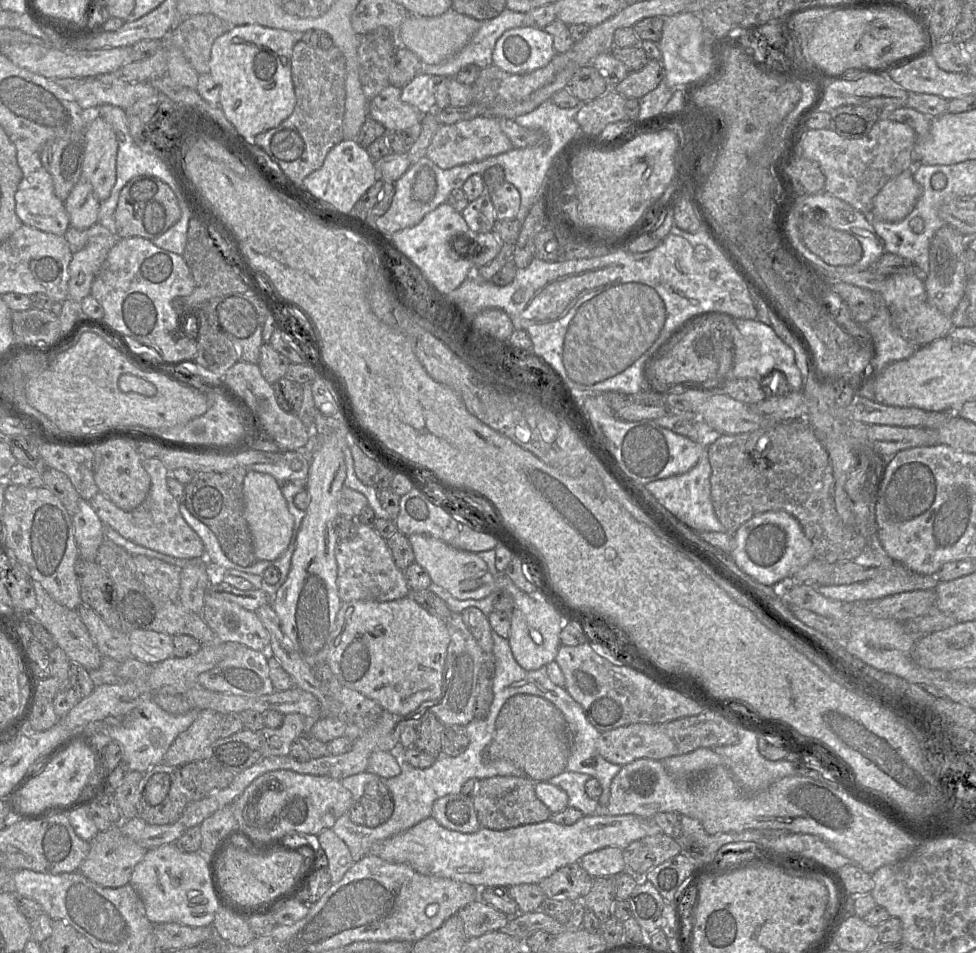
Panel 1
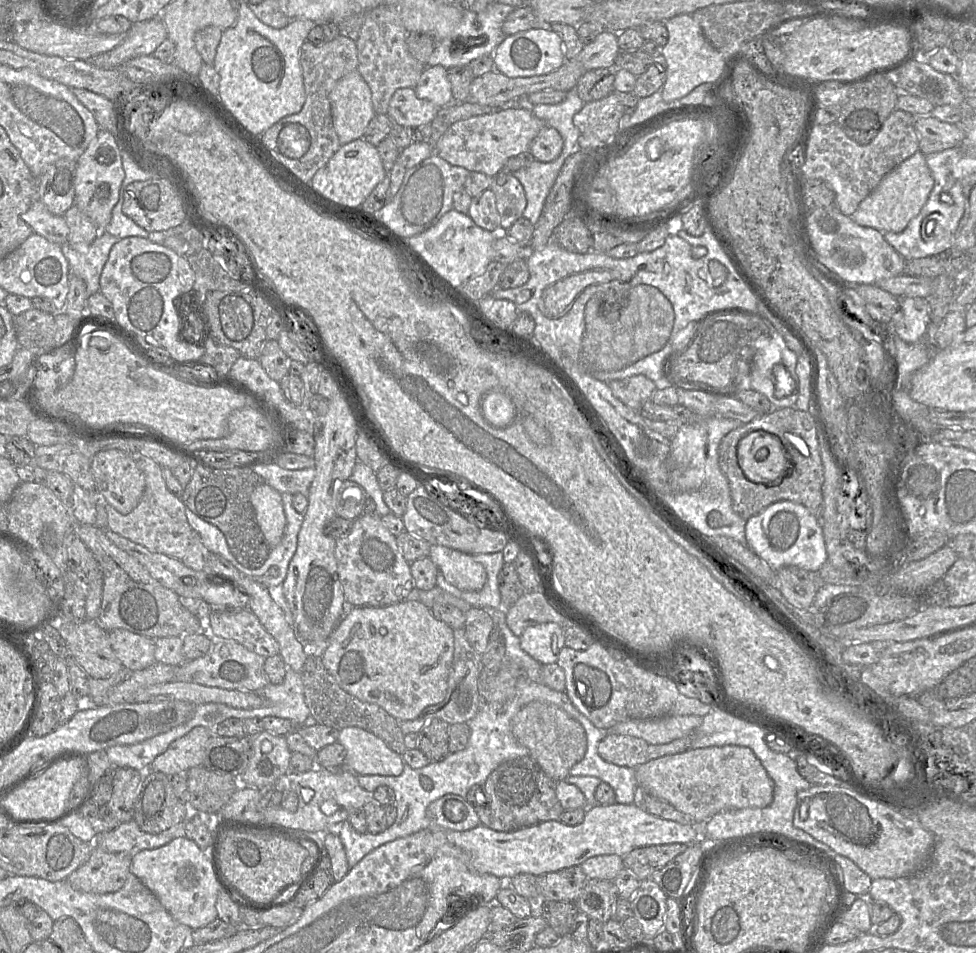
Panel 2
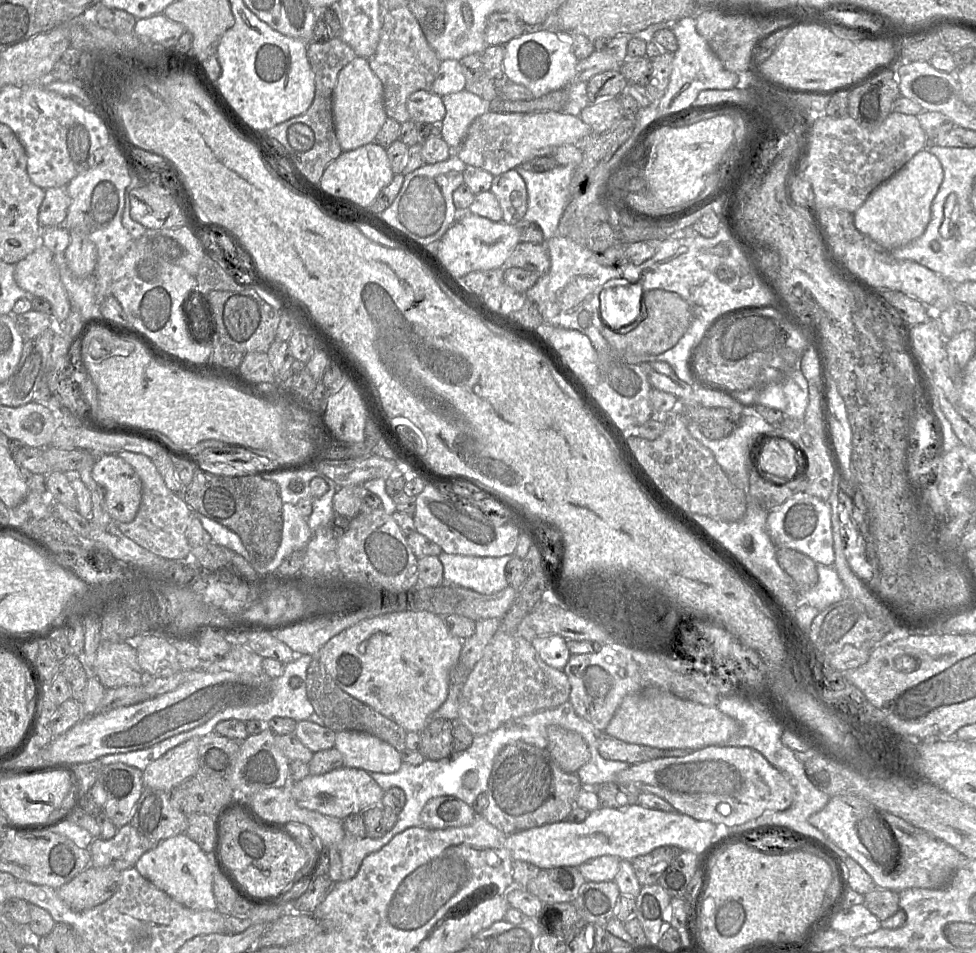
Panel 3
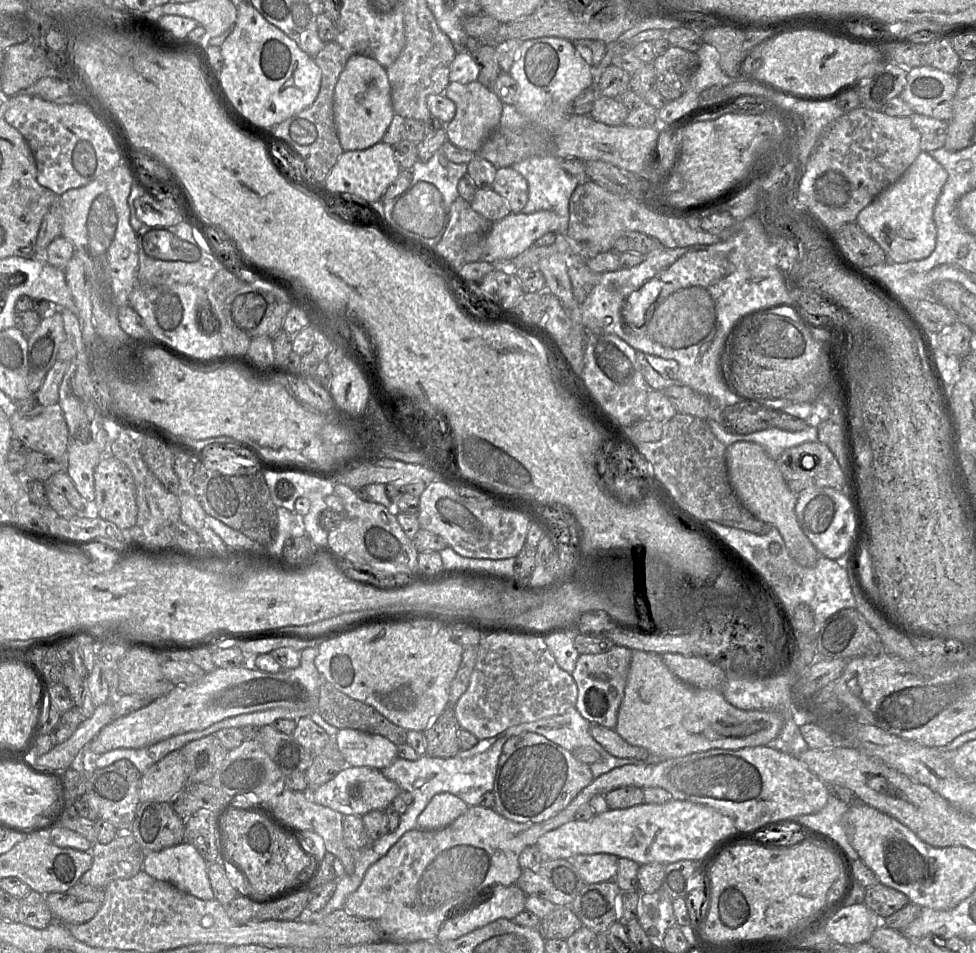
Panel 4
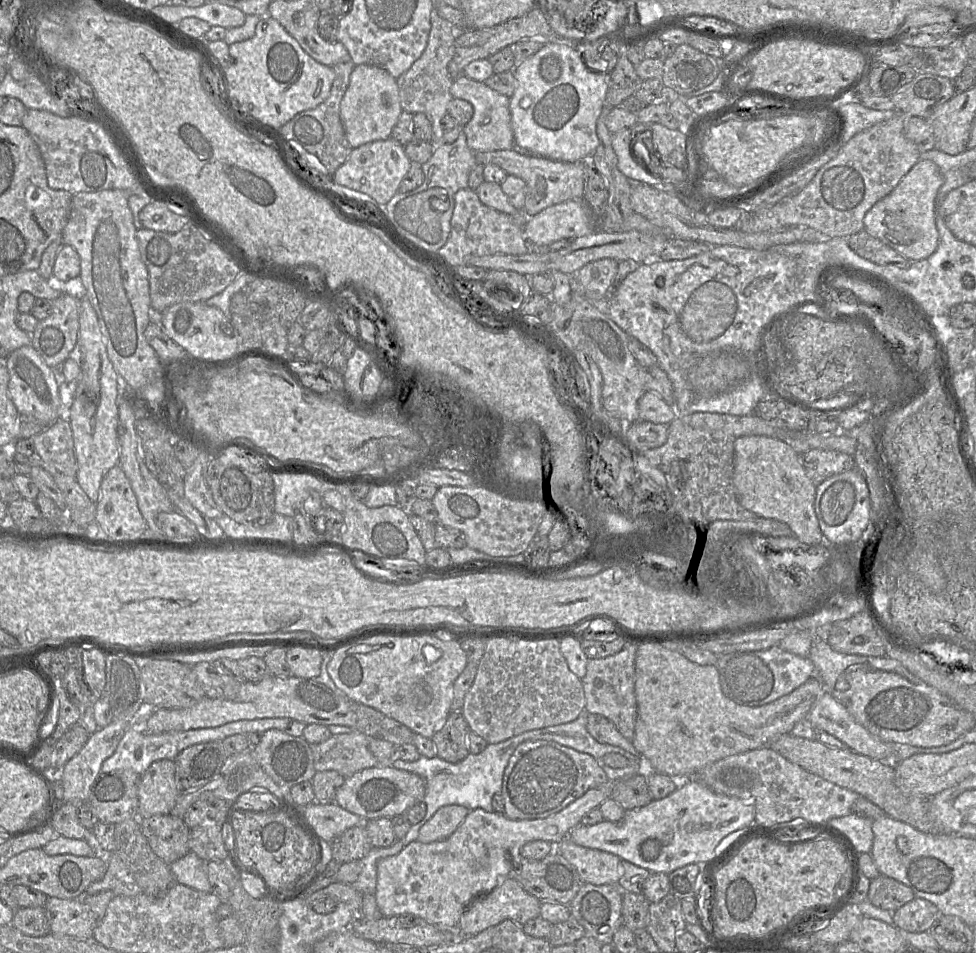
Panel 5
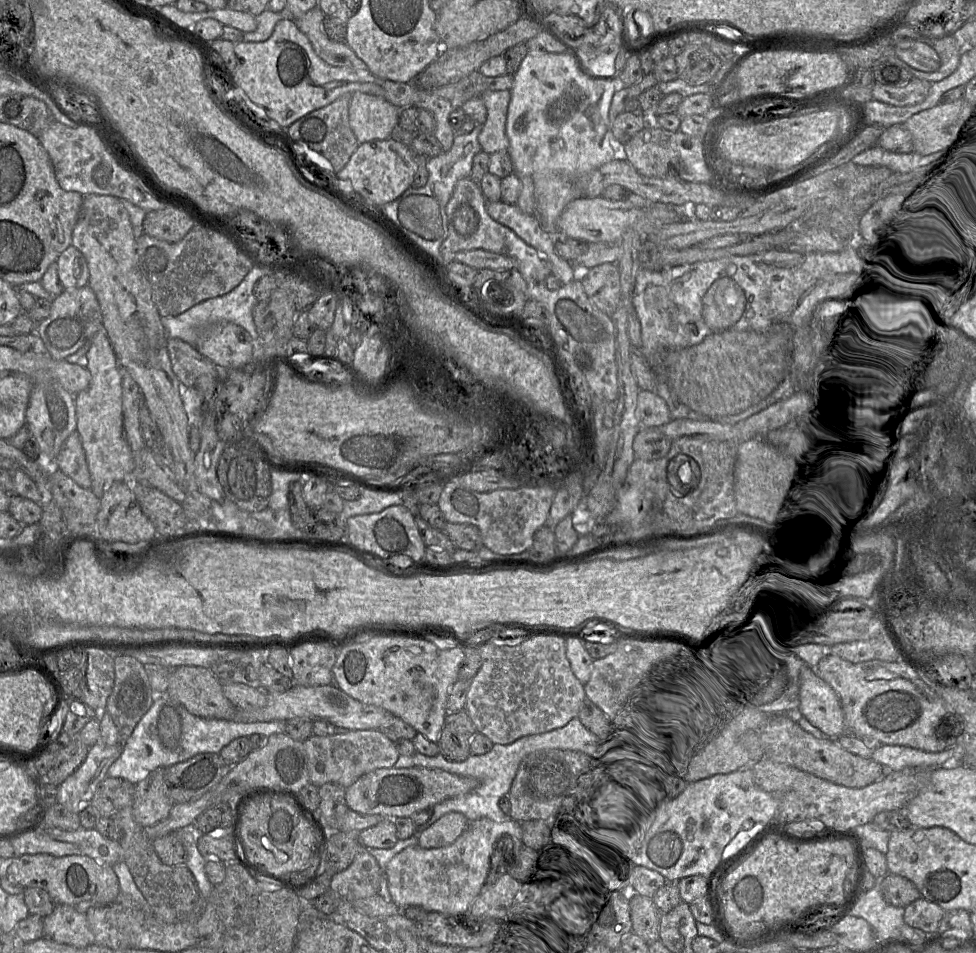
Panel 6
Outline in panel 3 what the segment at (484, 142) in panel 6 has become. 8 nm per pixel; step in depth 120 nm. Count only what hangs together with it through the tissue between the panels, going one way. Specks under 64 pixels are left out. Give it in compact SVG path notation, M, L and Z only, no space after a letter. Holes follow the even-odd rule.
M467 91L442 96L445 116L439 124L442 139L457 150L465 139L469 126L478 116L490 111L490 101Z

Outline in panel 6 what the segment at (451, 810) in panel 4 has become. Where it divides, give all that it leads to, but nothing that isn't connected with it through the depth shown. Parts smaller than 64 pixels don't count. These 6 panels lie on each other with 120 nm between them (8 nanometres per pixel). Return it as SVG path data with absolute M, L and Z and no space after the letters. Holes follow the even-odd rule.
M460 812L446 813L422 832L418 845L424 849L449 846L465 831L469 822Z

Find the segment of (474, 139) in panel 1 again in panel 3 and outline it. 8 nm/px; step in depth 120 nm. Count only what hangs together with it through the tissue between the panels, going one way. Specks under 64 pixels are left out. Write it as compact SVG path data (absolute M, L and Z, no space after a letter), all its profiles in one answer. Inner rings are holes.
M488 111L474 119L462 144L454 152L466 165L481 168L496 176L536 157L552 155L558 146L575 144L591 133L591 128L579 116L571 114L554 111L535 113Z

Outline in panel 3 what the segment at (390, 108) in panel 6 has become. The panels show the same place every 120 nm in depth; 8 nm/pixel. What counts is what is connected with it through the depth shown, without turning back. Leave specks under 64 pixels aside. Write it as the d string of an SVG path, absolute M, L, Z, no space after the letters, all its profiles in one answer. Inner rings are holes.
M355 57L338 74L332 93L334 129L342 151L372 143L387 115L384 109L383 86L371 70L368 59Z

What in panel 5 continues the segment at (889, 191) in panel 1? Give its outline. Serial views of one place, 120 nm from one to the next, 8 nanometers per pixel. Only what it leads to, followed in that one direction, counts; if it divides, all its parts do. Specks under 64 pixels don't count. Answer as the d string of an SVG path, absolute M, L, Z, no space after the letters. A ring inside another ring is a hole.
M919 159L892 191L868 210L863 218L864 230L910 262L926 259L938 246L936 198L943 182L934 162Z

